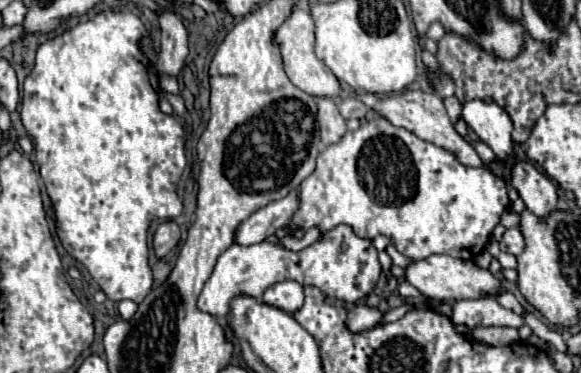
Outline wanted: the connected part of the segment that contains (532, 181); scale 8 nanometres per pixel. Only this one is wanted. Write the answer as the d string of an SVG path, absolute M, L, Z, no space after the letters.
M516 160L512 166L512 186L518 190L526 208L536 216L546 216L556 208L556 186L532 162Z

